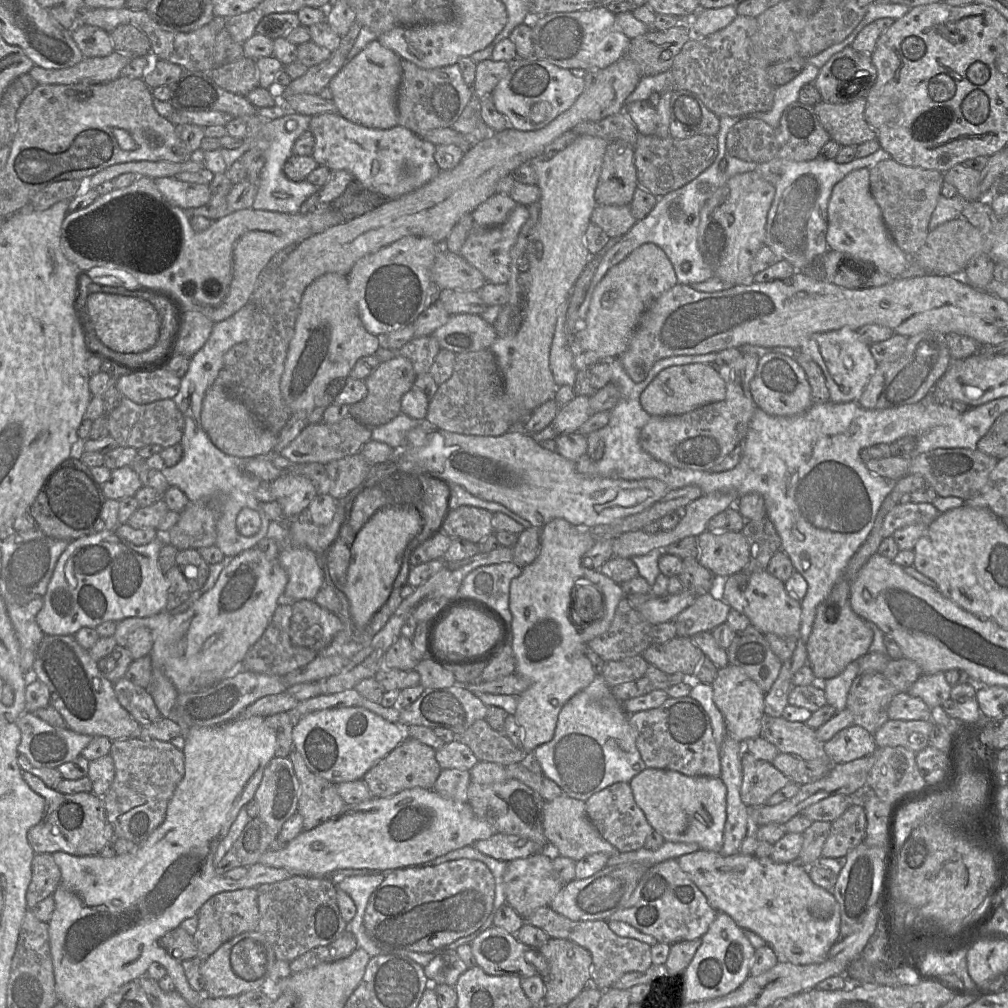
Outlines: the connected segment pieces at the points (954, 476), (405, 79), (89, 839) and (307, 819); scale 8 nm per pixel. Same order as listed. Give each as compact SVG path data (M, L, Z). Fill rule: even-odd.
M938 448L916 455L910 462L907 474L921 476L938 496L958 497L967 501L983 489L997 461L978 449Z
M402 59L401 67L402 78L397 95L398 125L417 135L452 126L473 97L473 89L465 83L457 64L422 69Z
M22 770L22 778L28 786L45 799L41 821L31 827L27 839L35 853L66 852L75 856L99 855L114 840L113 826L109 823L102 797L94 793L63 794L48 787L37 776Z
M292 750L289 759L299 781L297 812L303 818L304 831L328 821L346 807L337 785L312 773L296 750Z

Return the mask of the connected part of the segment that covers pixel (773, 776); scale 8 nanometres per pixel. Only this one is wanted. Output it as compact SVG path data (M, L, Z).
M747 751L741 754L741 767L740 798L749 809L765 806L774 793L790 782L771 763L756 759Z

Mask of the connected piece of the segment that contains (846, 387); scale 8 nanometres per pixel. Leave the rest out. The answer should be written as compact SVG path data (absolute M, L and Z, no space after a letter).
M847 327L816 333L796 352L809 356L821 368L829 390L829 401L832 403L858 401L877 368L869 346L858 338L854 330Z

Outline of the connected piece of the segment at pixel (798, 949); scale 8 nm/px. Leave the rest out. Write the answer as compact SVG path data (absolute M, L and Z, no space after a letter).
M703 849L682 855L677 862L713 909L729 915L740 928L760 936L773 949L779 962L794 965L821 962L839 938L841 917L836 898L815 885L808 875L808 867L798 862L775 863L770 857L756 858L742 853L723 856Z

